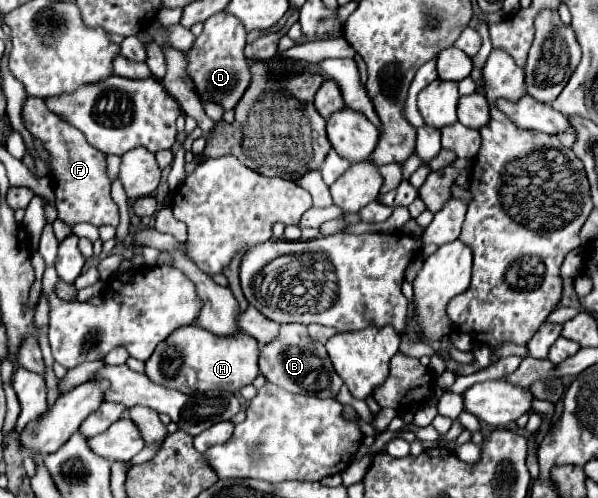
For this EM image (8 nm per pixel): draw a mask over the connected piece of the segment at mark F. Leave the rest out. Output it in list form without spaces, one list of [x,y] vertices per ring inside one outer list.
[[[29,96],[23,102],[22,121],[33,138],[37,138],[51,158],[51,186],[55,192],[55,204],[59,210],[59,218],[67,226],[75,226],[79,222],[89,222],[93,226],[119,226],[119,208],[111,198],[111,182],[105,174],[107,162],[105,154],[93,148],[83,132],[73,128],[69,122],[59,120],[41,98]]]

